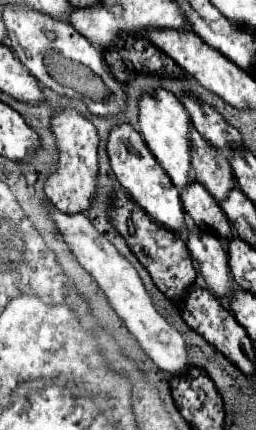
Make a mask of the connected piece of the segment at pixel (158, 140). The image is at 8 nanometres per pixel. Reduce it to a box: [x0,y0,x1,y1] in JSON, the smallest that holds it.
[140,89,196,191]

